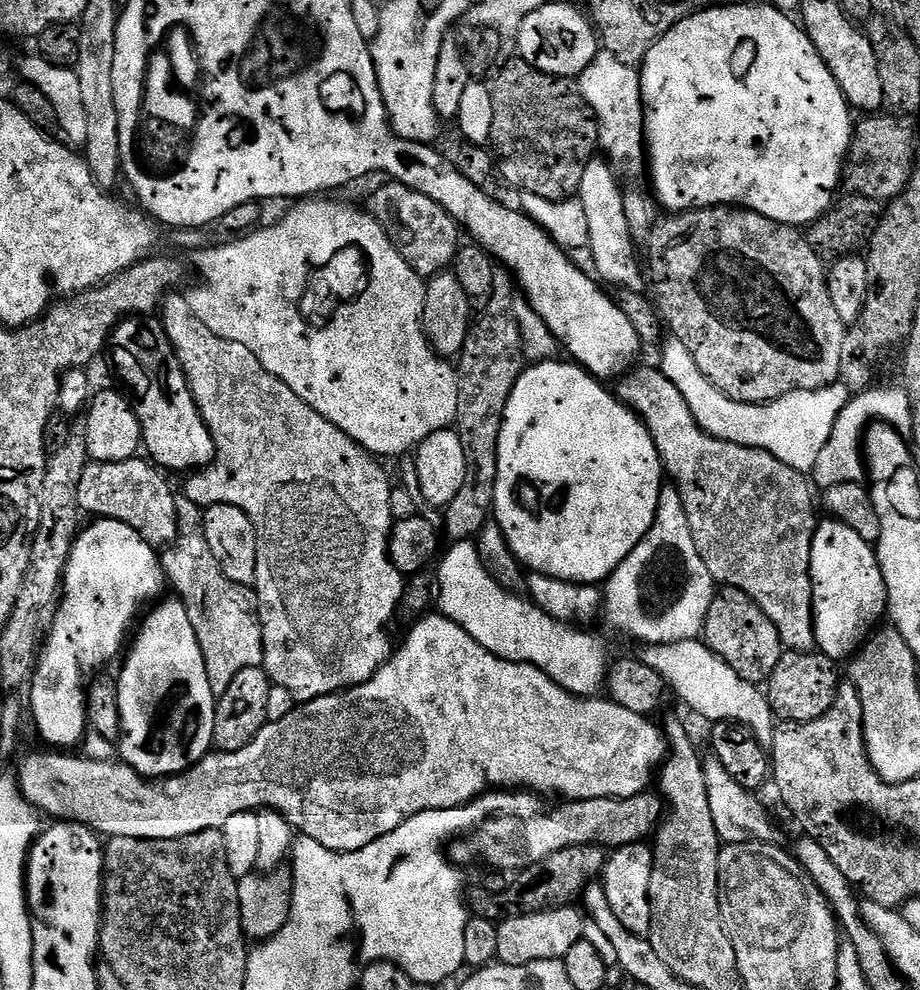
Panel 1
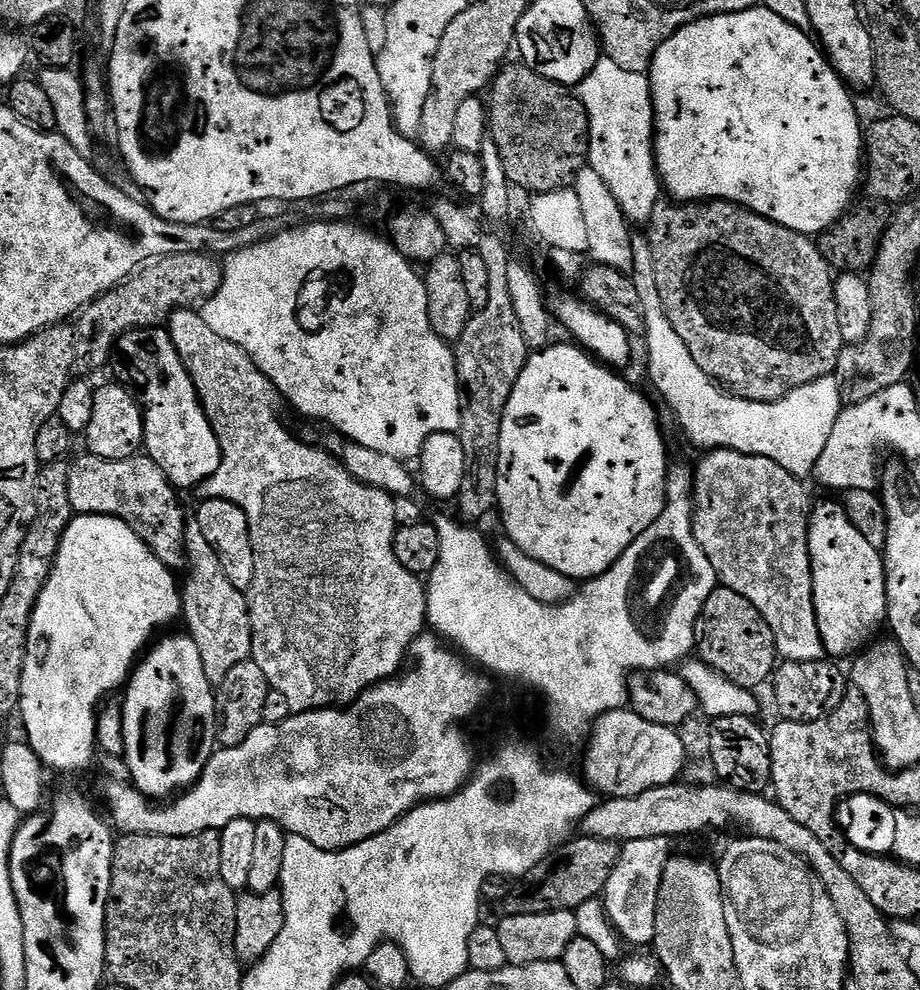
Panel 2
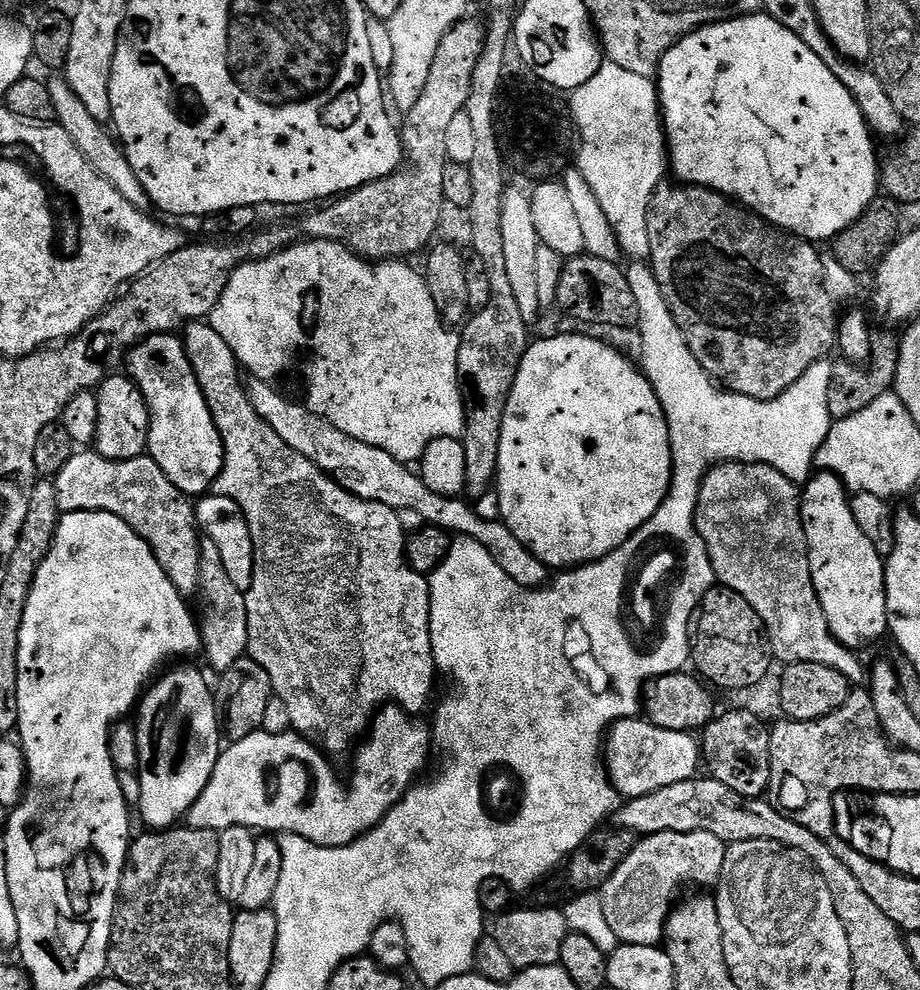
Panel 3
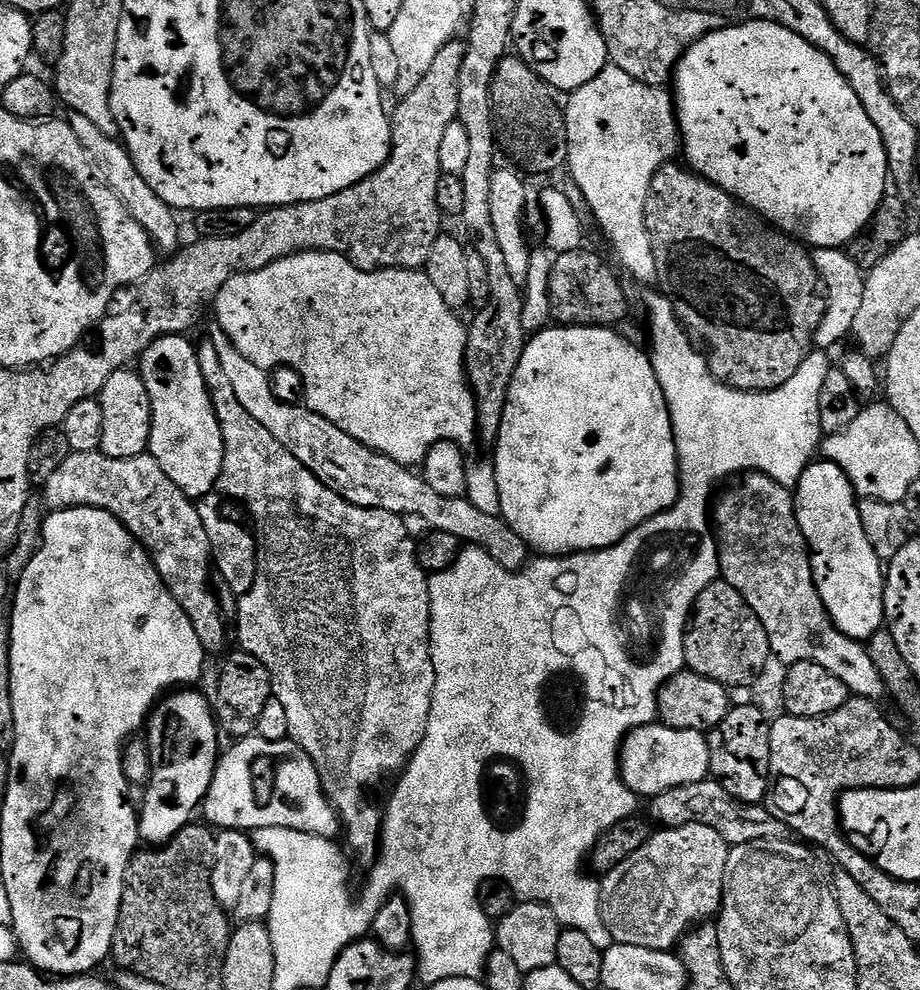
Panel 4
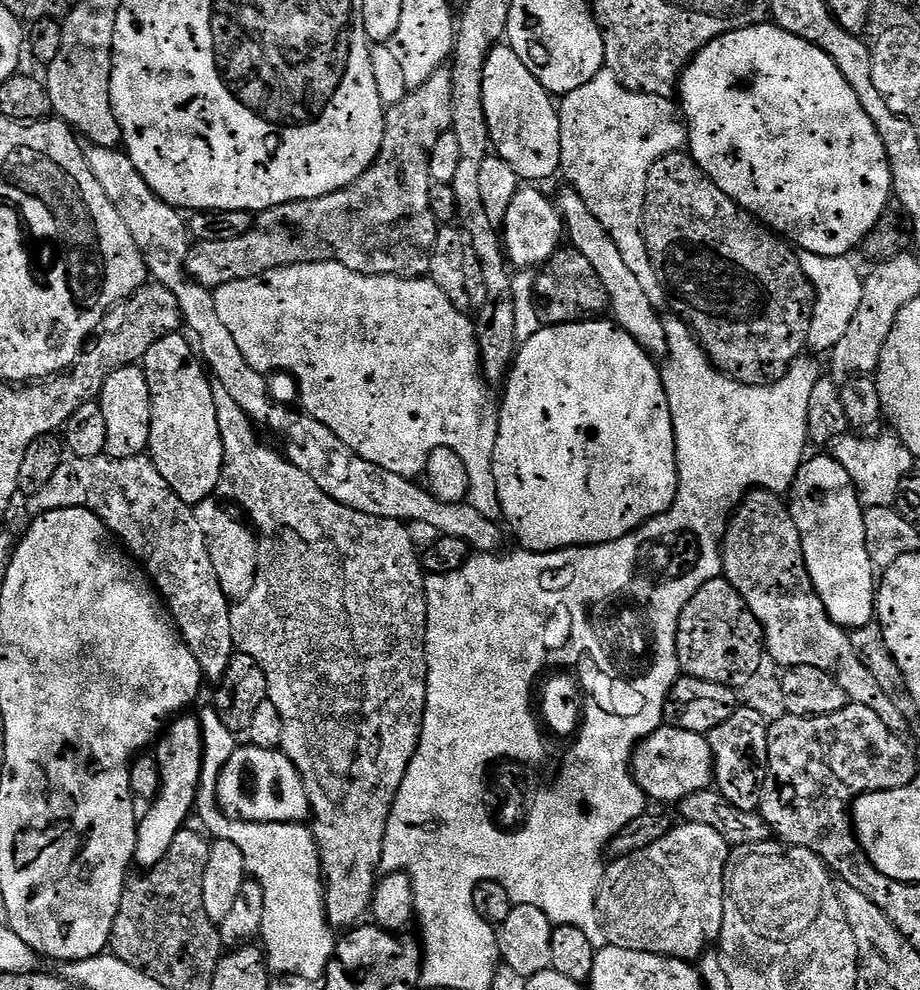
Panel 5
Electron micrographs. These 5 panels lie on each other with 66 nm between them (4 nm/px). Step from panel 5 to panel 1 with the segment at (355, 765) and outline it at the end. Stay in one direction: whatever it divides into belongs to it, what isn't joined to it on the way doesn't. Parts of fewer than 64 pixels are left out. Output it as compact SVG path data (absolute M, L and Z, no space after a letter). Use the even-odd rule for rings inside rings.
M169 294L164 297L162 307L158 312L158 319L163 324L166 330L166 338L170 338L172 343L172 349L176 351L176 357L180 363L180 368L184 372L186 382L190 386L192 391L192 397L196 403L196 408L200 412L201 418L204 420L204 424L210 430L212 435L212 441L216 447L216 456L212 459L212 462L206 465L205 468L193 471L191 475L187 477L188 481L184 484L184 492L182 492L183 499L194 502L200 509L209 508L210 506L218 506L219 504L229 504L230 506L238 506L238 510L242 510L250 518L250 522L254 522L254 530L256 531L256 537L259 538L258 542L258 562L256 563L256 582L254 585L254 595L258 605L258 611L260 613L260 625L262 626L262 638L264 639L264 663L262 665L265 672L268 674L268 679L273 684L282 686L282 690L290 690L290 694L300 704L310 702L314 698L319 696L329 696L335 692L342 692L346 688L353 688L359 684L365 684L369 678L371 678L375 672L383 666L383 664L392 656L394 651L394 643L388 637L388 623L396 616L396 611L401 611L406 595L406 578L404 575L392 565L392 559L388 556L388 540L389 534L392 530L392 526L395 524L393 518L393 510L390 507L390 498L392 497L393 485L390 482L387 474L380 466L381 461L377 457L373 456L371 452L368 452L358 442L351 440L347 434L342 430L338 430L338 426L334 426L334 422L330 422L326 418L322 418L322 414L318 414L316 410L310 406L306 406L306 402L302 402L302 398L298 398L298 394L294 394L294 390L290 390L290 386L286 386L286 382L282 382L278 378L274 378L274 374L270 374L262 366L262 362L258 362L258 358L254 358L254 354L250 354L250 350L246 350L246 346L240 345L239 342L230 342L226 338L218 338L218 334L214 334L214 330L210 330L210 326L206 326L202 322L202 318L198 318L190 310L188 305L187 295L181 294Z

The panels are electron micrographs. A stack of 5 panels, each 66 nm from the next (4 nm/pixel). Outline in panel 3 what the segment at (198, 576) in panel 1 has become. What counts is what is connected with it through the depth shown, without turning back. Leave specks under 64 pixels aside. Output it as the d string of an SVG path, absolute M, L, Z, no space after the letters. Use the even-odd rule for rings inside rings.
M204 538L200 541L200 574L202 577L202 597L204 596L204 620L200 624L202 637L202 656L208 659L208 664L216 674L230 670L234 662L245 659L248 650L248 615L246 614L245 593L230 582L230 574L226 574L226 566L222 566L222 558L218 555L218 546Z

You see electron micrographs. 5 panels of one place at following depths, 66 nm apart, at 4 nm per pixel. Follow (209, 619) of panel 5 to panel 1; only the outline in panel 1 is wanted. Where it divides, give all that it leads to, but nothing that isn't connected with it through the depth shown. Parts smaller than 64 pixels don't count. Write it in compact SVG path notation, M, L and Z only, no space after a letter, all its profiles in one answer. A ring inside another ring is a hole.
M133 458L126 462L106 462L105 464L89 462L86 470L82 470L82 482L78 482L78 506L81 513L89 512L92 518L126 522L126 526L142 534L142 538L151 548L164 550L176 541L180 530L180 520L176 517L178 496L177 493L172 493L171 486L164 481L165 473L157 465L147 459L144 459L145 461L140 459Z

